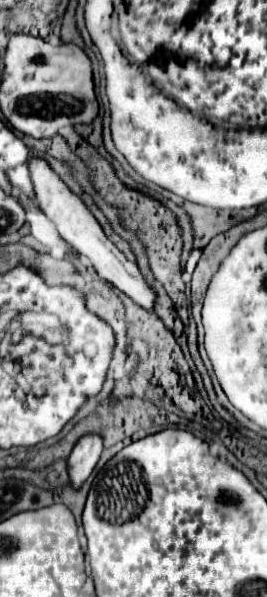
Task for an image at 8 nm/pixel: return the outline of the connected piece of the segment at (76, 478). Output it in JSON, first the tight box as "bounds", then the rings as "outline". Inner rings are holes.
{"bounds":[67,435,103,489],"outline":[[[85,435],[75,449],[71,451],[69,459],[67,459],[67,471],[69,471],[69,483],[73,489],[79,489],[87,477],[91,475],[91,471],[95,469],[99,457],[103,451],[103,443],[99,435]]]}

